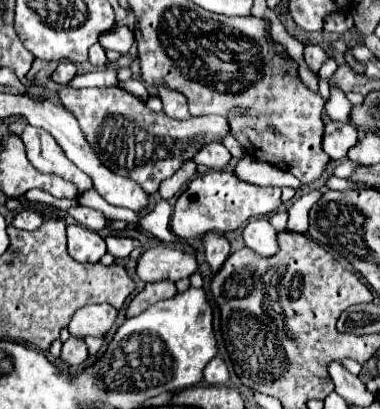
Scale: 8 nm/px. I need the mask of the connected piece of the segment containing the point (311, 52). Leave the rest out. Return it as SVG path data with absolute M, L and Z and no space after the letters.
M307 46L305 48L305 62L307 62L307 66L313 68L313 70L319 70L321 64L331 58L327 52L329 50L323 48L323 46Z

